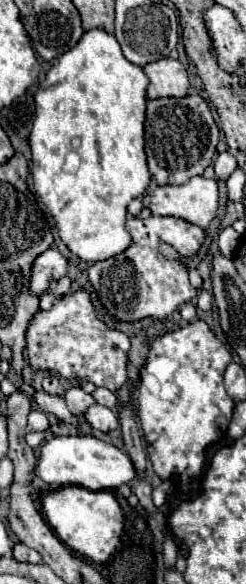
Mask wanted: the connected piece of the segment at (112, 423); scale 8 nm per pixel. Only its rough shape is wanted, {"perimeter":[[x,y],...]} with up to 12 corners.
{"perimeter":[[92,404],[82,418],[94,430],[118,428],[110,408]]}

